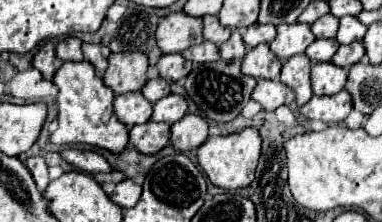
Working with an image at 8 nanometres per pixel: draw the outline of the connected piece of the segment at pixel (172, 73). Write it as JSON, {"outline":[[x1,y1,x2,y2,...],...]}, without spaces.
{"outline":[[163,54,157,62,157,70,161,78,177,82,191,72,191,62,185,60,181,54]]}

